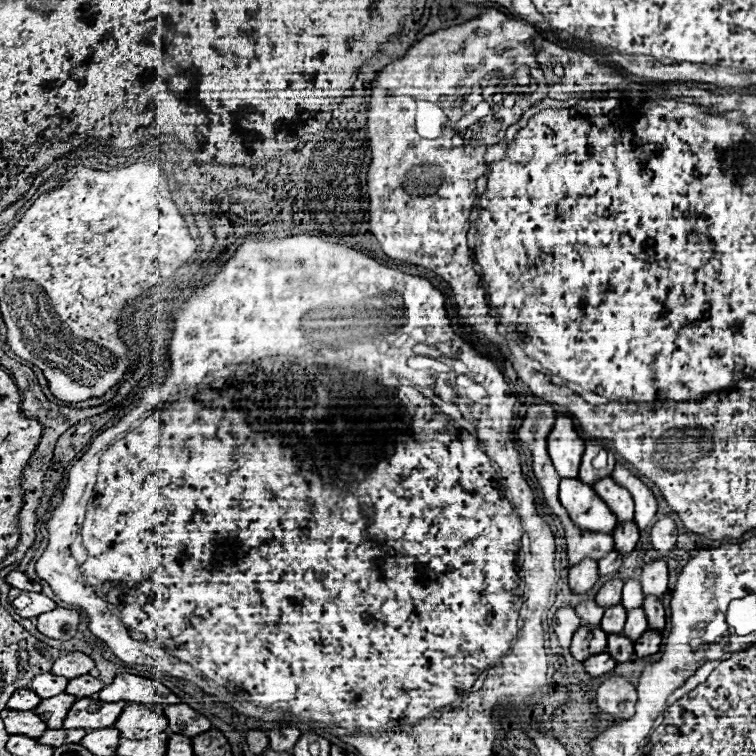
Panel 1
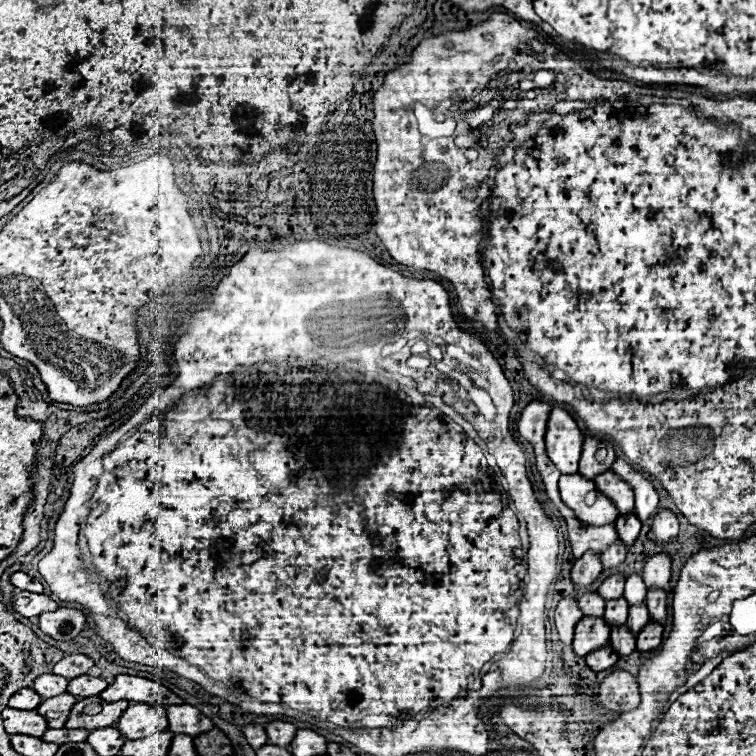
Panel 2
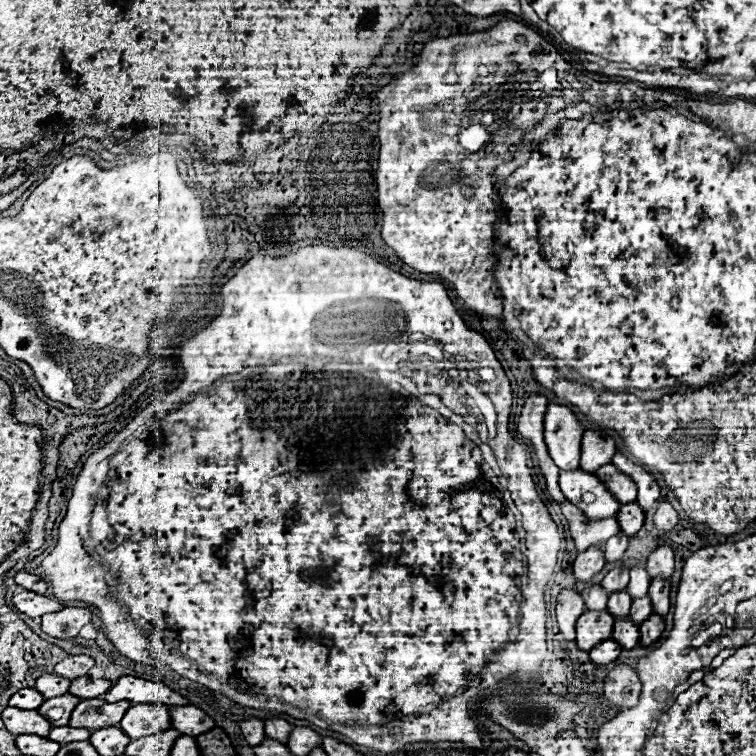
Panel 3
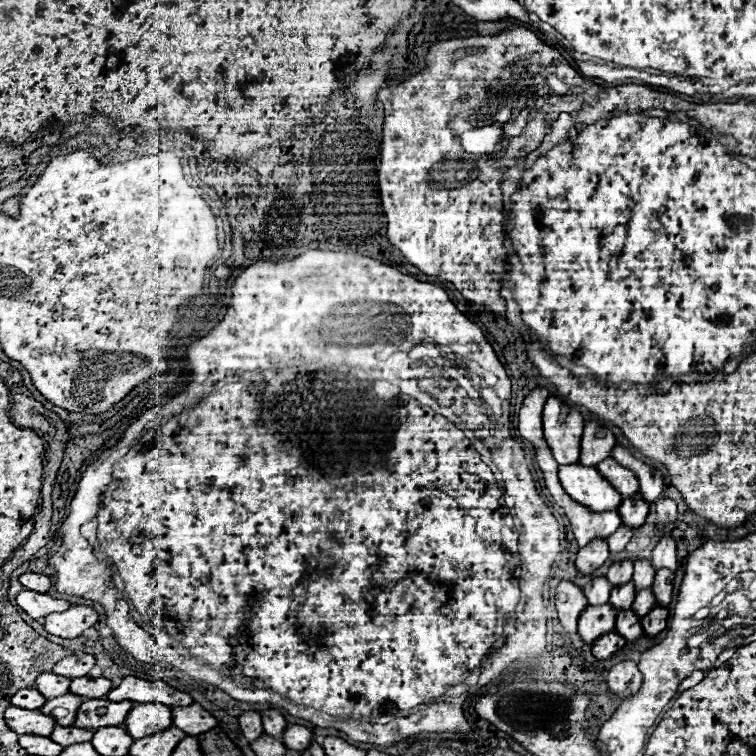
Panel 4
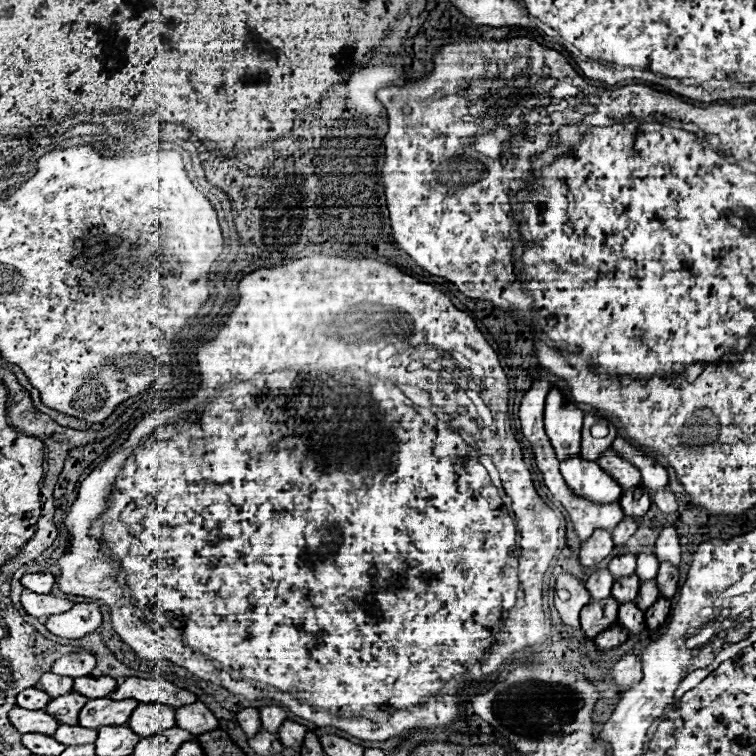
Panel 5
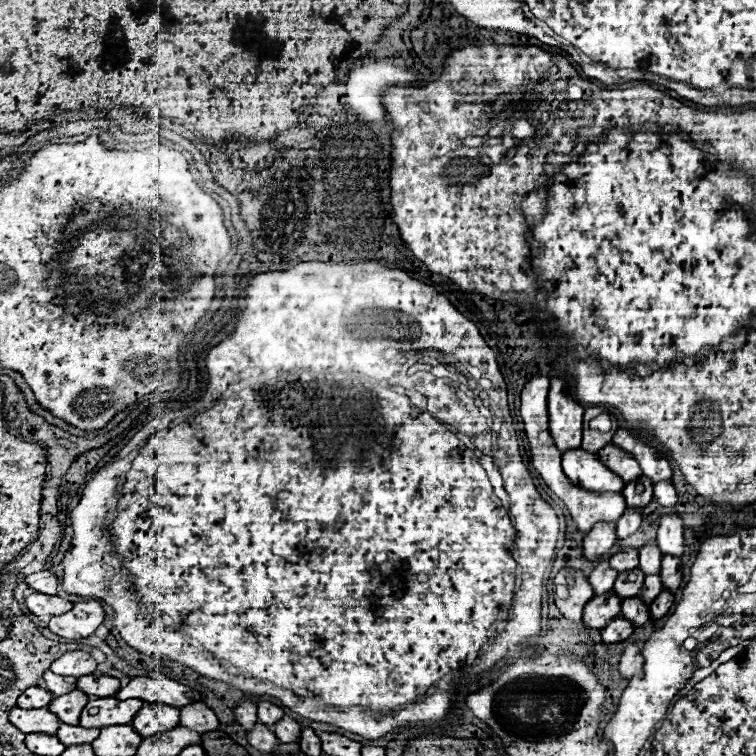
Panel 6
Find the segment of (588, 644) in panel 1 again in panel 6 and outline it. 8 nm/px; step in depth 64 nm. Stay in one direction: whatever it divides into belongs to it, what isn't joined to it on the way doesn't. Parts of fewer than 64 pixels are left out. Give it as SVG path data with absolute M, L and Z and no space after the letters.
M606 592L602 596L594 596L582 612L582 622L588 628L594 630L602 630L608 626L608 622L612 622L612 618L618 618L620 614L620 604L622 600L614 594L614 592Z

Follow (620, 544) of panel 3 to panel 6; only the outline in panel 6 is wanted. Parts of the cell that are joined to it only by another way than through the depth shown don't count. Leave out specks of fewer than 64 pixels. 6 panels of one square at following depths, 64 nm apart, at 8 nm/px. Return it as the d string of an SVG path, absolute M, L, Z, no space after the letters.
M628 508L628 510L624 512L624 516L616 522L616 536L618 536L618 540L624 540L624 538L628 538L630 534L634 534L634 532L640 528L640 522L642 522L640 510Z

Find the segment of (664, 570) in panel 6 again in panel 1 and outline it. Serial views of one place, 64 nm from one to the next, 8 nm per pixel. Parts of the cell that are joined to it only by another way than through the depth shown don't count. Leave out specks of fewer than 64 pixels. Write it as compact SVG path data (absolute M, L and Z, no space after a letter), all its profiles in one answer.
M654 596L644 598L642 610L648 618L648 628L654 632L662 632L664 630L664 606L662 606L660 598L654 598Z

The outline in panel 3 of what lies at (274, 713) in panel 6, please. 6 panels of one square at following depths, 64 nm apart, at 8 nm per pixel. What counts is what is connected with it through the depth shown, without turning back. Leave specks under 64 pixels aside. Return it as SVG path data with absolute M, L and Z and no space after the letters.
M270 718L264 722L266 726L266 738L272 738L280 744L286 744L288 742L288 736L292 732L292 724L288 724L286 720L280 720L280 718Z

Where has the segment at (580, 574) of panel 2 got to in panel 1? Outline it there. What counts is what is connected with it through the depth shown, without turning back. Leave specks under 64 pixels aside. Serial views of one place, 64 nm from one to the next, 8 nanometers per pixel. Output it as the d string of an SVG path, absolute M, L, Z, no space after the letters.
M582 560L568 572L568 586L572 594L586 594L598 580L598 564L594 560Z

